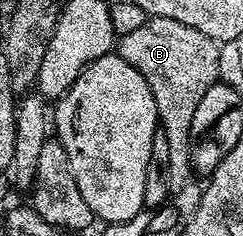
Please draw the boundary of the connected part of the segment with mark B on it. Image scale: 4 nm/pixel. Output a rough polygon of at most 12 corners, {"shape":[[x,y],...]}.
{"shape":[[149,17],[118,56],[154,95],[172,195],[194,177],[194,110],[218,80],[218,42]]}

